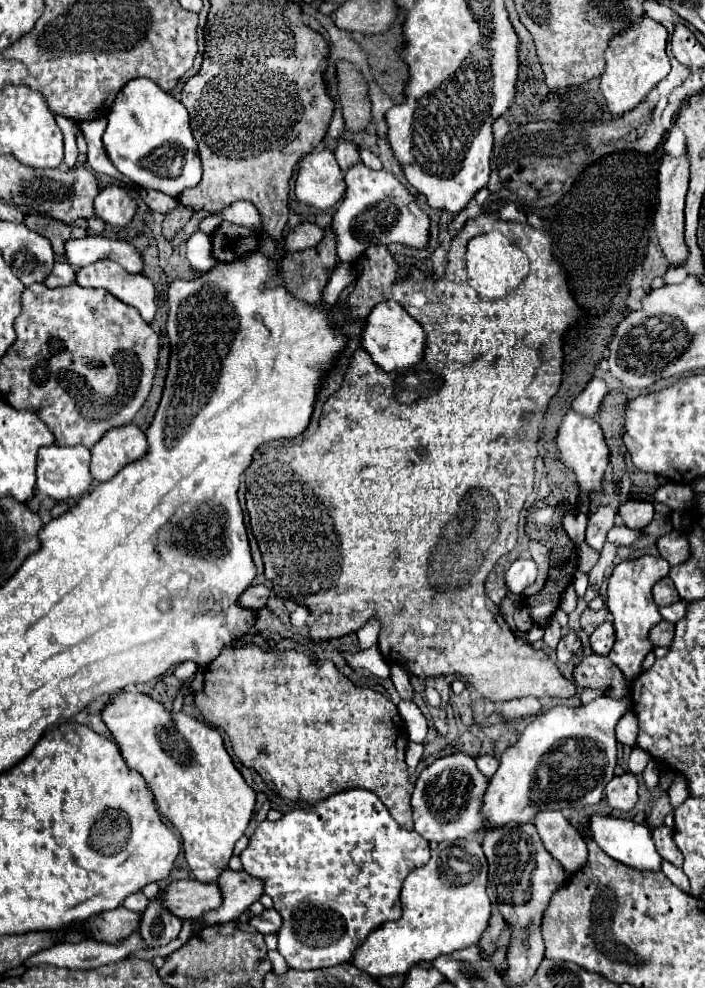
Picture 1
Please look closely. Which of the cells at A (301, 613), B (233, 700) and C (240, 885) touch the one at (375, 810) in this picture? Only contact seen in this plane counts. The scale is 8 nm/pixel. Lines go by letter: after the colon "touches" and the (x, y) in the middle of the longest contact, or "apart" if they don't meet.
A: apart
B: touches (375, 795)
C: touches (256, 877)

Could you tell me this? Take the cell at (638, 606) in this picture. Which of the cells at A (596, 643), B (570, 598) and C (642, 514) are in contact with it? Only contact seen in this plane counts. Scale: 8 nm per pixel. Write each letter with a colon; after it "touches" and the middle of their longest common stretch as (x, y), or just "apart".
A: touches (614, 634)
B: apart
C: apart

